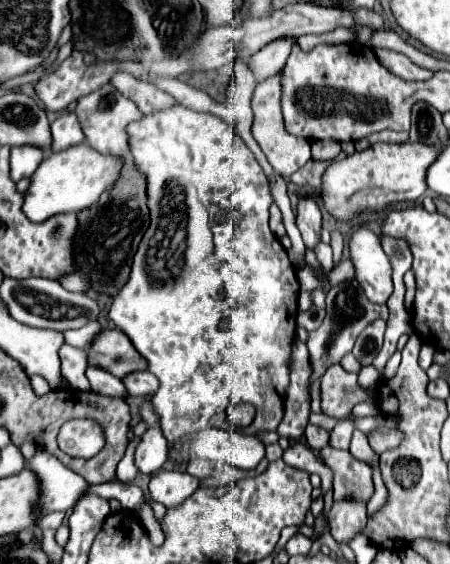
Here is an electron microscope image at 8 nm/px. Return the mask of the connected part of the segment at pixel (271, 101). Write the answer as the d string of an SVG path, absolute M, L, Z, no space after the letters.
M280 75L270 77L268 81L262 81L260 85L256 85L252 93L252 113L254 113L252 135L262 147L264 155L268 157L268 163L282 177L290 177L296 169L300 169L310 159L310 141L304 137L292 137L290 133L286 133L282 125L284 121L280 113Z

